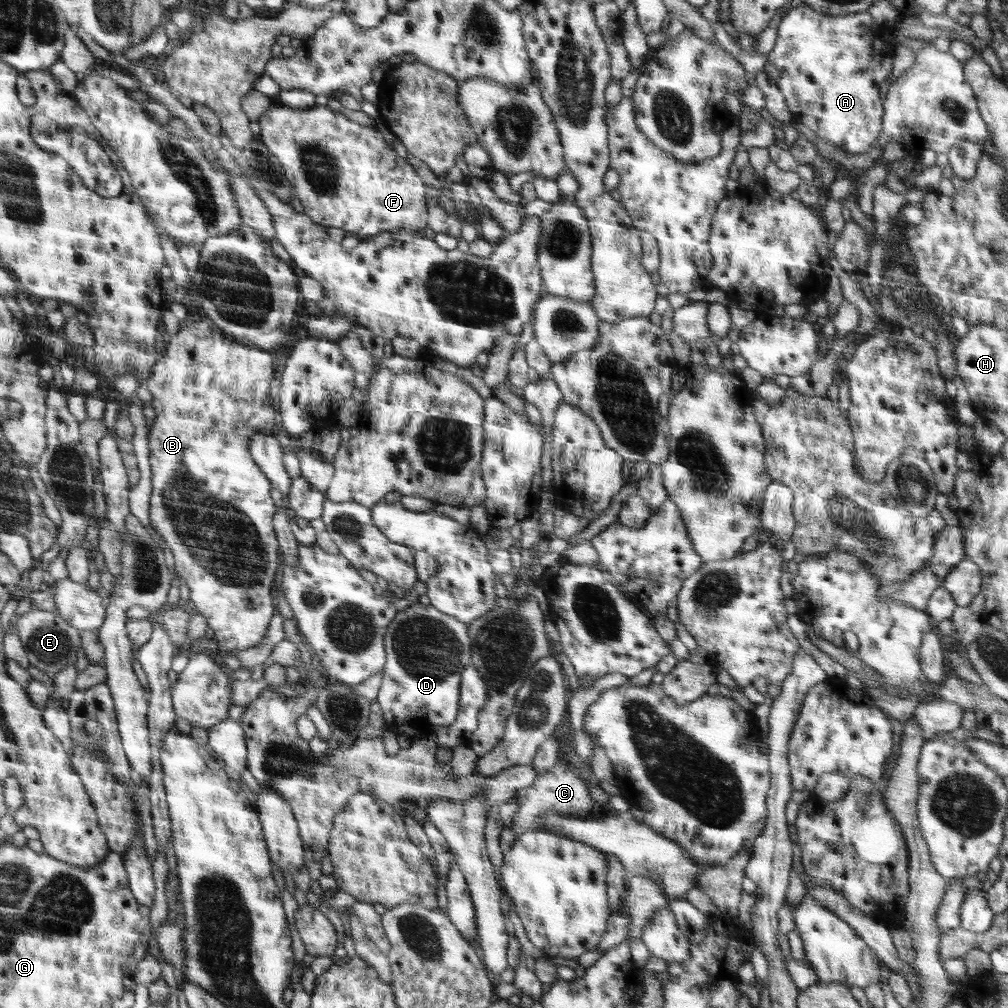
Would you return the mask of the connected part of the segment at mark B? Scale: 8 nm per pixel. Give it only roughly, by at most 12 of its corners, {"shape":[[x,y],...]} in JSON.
{"shape":[[188,322],[145,381],[149,518],[220,648],[275,614],[272,354]]}

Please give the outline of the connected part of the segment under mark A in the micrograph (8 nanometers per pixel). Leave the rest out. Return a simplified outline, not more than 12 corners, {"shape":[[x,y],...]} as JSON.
{"shape":[[802,3],[765,71],[846,153],[882,128],[891,24]]}

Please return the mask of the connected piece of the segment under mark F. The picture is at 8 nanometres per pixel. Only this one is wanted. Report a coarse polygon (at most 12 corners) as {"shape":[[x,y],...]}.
{"shape":[[328,105],[256,123],[304,214],[361,241],[425,229],[422,179]]}

